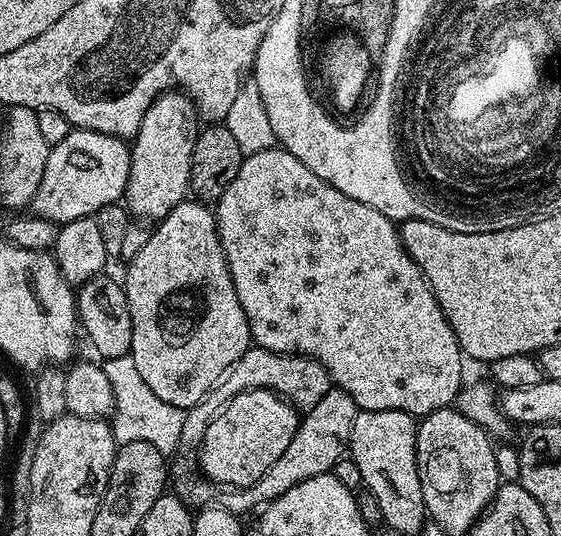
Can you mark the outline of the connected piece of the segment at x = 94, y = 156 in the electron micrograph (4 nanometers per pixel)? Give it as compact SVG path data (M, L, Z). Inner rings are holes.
M74 128L68 134L68 138L64 138L64 142L53 145L50 153L48 154L48 163L44 165L44 178L40 178L40 190L36 190L34 195L34 202L32 205L33 215L40 218L48 218L56 225L64 225L72 222L76 218L84 218L85 216L94 217L96 213L104 206L109 204L119 203L125 197L126 187L128 186L128 174L130 173L130 144L125 140L116 138L112 134L100 134L96 130L84 130L83 128Z

